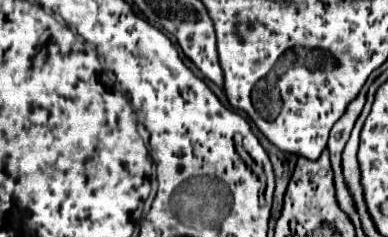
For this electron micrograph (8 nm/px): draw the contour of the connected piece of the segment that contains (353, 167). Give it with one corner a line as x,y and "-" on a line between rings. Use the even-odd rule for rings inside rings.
356,127
352,131
352,139
348,141
346,147
346,183
352,191
352,195
356,195
356,191
362,187
362,175
360,175
360,163
358,163
358,147
360,147
360,127

